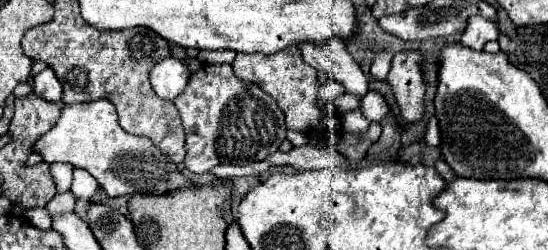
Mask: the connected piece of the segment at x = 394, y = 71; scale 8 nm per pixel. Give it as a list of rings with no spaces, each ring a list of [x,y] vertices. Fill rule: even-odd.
[[[398,52],[392,58],[392,68],[386,82],[394,90],[394,100],[400,110],[402,122],[418,122],[424,114],[424,80],[420,72],[420,54]]]

